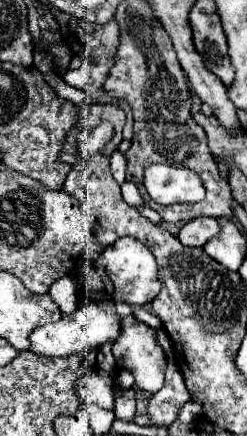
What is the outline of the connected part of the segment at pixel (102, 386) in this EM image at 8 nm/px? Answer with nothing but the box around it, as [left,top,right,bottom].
[77,370,115,410]

